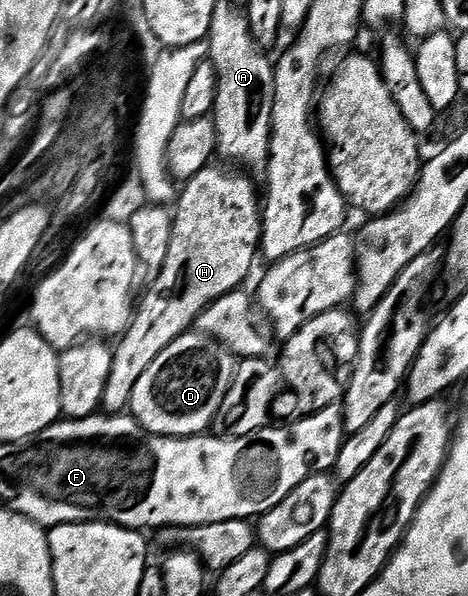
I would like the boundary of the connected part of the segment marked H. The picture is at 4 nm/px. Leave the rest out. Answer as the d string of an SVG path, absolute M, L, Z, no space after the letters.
M203 167L193 179L187 180L174 203L174 233L170 237L170 253L162 269L151 280L144 300L135 306L132 324L119 336L110 361L110 377L106 381L106 393L102 393L101 408L108 413L124 413L132 406L134 385L138 385L142 373L150 369L154 357L166 349L178 337L189 334L195 328L196 318L218 297L240 288L250 270L250 265L260 251L262 230L262 199L256 196L256 187L247 174L239 170L227 171L224 167Z

